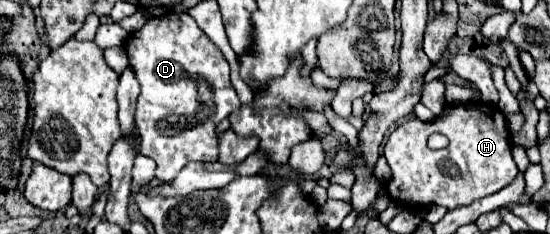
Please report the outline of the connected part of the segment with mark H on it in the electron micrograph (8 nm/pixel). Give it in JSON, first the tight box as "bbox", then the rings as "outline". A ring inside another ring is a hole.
{"bbox":[383,104,519,210],"outline":[[[489,104],[447,106],[439,120],[433,120],[431,124],[409,118],[401,122],[389,136],[389,142],[383,148],[383,156],[387,158],[387,164],[393,172],[391,180],[387,182],[387,194],[391,200],[413,206],[439,204],[447,210],[471,204],[477,198],[505,188],[519,172],[511,158],[505,114],[497,106]],[[435,132],[449,138],[447,148],[427,148],[427,138]]]}

